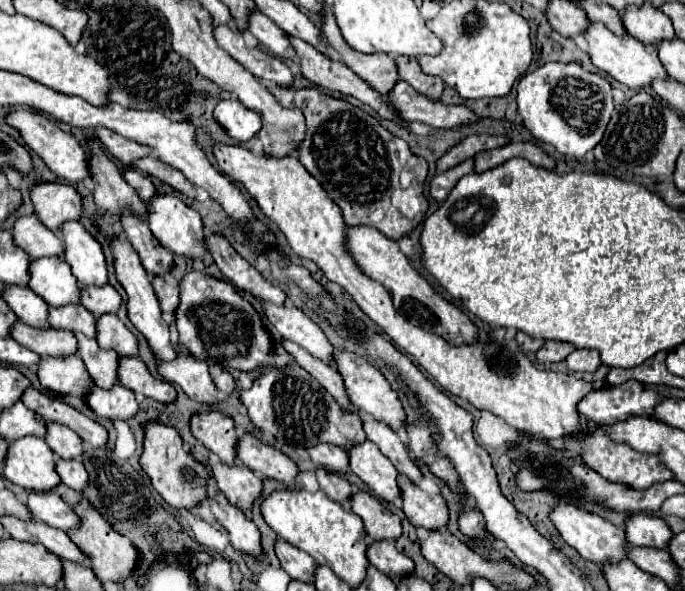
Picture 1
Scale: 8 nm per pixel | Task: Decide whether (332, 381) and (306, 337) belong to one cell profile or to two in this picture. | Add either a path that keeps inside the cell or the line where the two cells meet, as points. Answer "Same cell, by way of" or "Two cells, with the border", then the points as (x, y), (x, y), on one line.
Two cells, with the border (283, 341), (292, 341), (294, 344), (299, 344), (312, 356), (319, 357), (320, 360), (330, 365), (330, 368), (336, 369)

